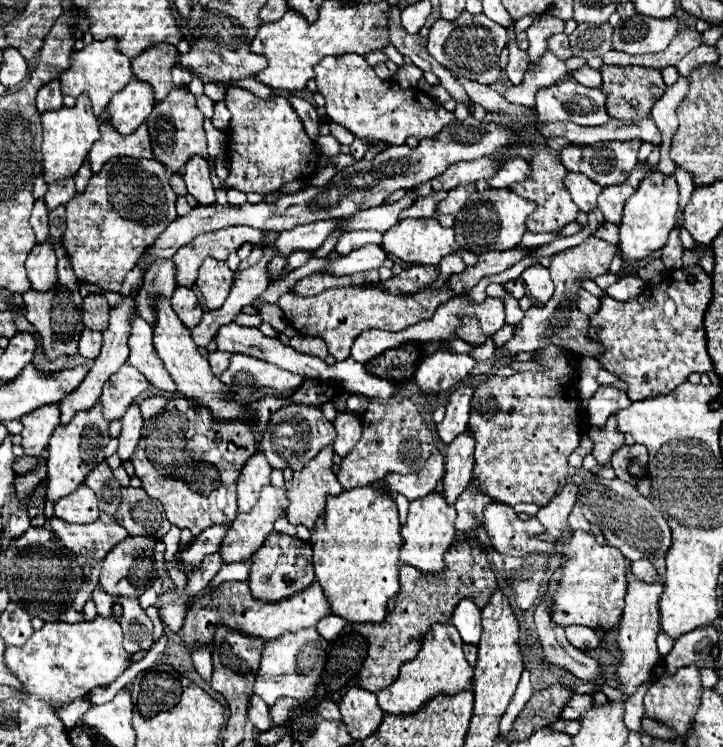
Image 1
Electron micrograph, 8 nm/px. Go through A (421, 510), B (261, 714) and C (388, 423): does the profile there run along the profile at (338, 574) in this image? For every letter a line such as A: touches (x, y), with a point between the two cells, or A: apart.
A: touches (401, 544)
B: apart
C: touches (350, 488)

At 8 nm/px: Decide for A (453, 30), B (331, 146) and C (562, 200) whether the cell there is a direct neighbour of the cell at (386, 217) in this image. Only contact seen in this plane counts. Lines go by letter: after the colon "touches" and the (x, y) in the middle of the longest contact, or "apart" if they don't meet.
A: apart
B: apart
C: apart

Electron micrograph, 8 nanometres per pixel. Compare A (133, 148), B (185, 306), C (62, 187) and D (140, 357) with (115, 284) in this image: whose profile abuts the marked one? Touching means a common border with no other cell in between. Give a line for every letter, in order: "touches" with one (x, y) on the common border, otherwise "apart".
A: touches (122, 155)
B: apart
C: touches (70, 198)
D: apart

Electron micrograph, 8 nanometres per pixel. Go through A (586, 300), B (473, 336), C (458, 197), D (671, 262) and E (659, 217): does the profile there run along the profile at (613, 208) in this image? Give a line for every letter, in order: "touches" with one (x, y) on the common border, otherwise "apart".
A: apart
B: apart
C: apart
D: apart
E: touches (632, 194)

